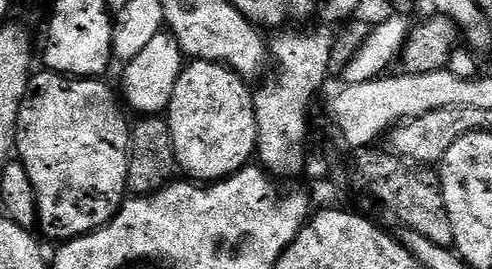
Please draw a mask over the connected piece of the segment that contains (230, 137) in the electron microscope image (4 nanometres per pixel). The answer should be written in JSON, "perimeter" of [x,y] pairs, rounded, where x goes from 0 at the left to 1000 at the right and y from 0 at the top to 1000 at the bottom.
{"perimeter":[[[433,227],[376,238],[337,409],[368,647],[398,680],[457,673],[520,584],[524,472],[512,349],[506,305],[459,242]]]}

